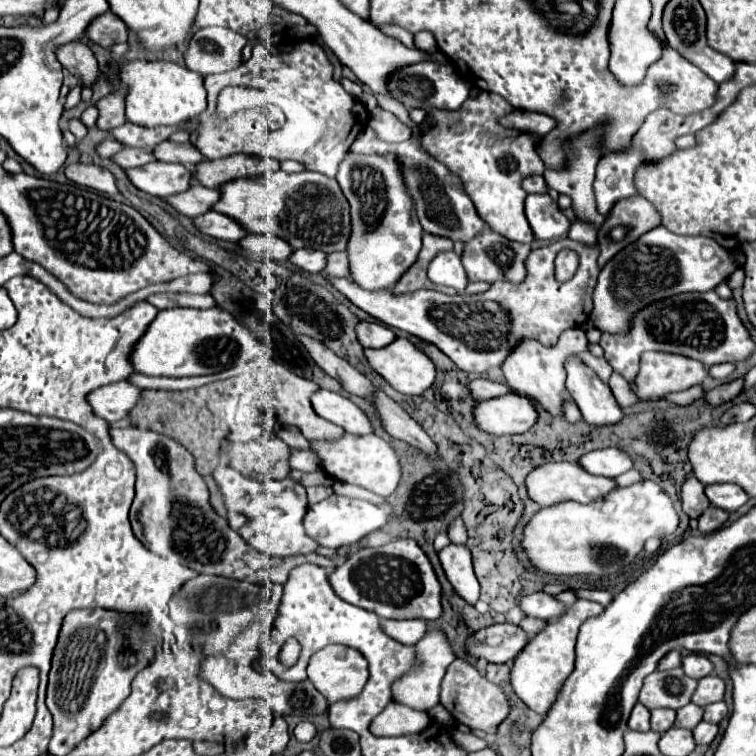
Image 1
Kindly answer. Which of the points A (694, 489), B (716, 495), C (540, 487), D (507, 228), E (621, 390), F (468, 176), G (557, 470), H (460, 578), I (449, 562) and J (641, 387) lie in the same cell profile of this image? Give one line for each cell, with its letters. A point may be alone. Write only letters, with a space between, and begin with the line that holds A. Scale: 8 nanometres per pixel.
A
B
C G
D F
E
H I
J

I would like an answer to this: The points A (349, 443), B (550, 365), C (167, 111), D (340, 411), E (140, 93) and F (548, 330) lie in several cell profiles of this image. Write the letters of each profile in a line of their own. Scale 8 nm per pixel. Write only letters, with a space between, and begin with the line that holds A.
A
B
C E
D
F

